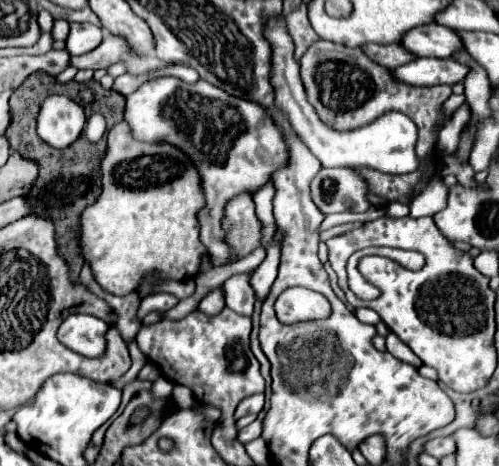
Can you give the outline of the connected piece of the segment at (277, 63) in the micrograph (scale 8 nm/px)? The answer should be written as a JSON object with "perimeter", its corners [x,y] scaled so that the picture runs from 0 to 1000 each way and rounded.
{"perimeter":[[[569,34],[537,39],[533,56],[533,86],[541,90],[545,120],[541,120],[541,180],[549,189],[549,223],[553,232],[577,253],[589,288],[617,313],[617,322],[645,348],[649,361],[673,356],[701,356],[701,361],[745,361],[770,373],[822,373],[842,361],[842,343],[830,326],[834,313],[834,266],[806,240],[782,236],[754,253],[741,270],[713,275],[701,283],[677,283],[653,270],[633,236],[613,215],[613,197],[601,172],[601,137],[589,129],[589,90],[577,73]]]}

